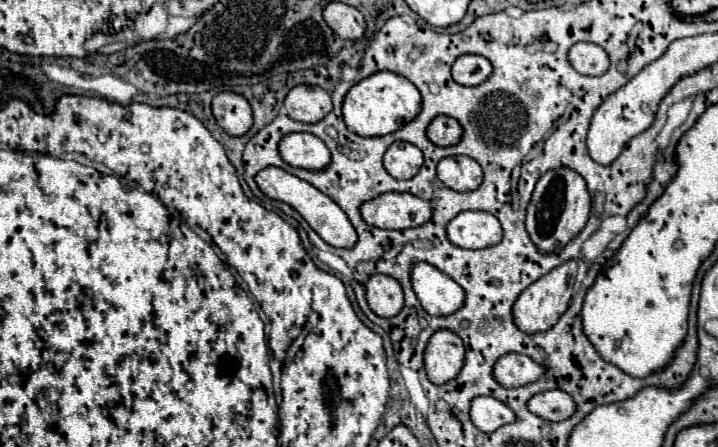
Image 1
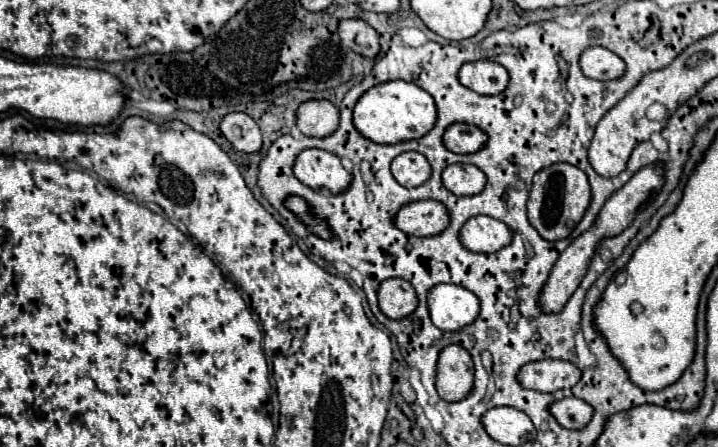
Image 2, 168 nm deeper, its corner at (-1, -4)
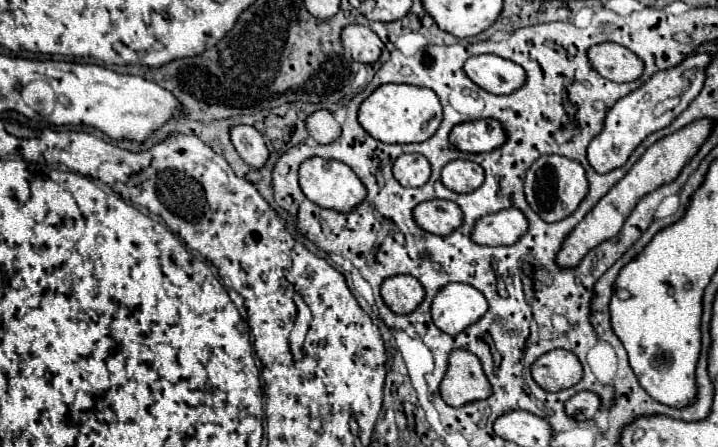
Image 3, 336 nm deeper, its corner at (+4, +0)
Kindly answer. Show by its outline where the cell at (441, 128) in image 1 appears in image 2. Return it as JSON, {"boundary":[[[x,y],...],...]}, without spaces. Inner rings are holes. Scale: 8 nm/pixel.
{"boundary":[[[454,123],[444,131],[442,141],[452,153],[474,153],[486,143],[486,133],[474,125]]]}

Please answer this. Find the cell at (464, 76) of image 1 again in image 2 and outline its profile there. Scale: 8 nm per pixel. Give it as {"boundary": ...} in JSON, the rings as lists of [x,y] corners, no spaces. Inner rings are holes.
{"boundary":[[[470,61],[464,63],[458,75],[460,83],[480,95],[498,95],[508,85],[508,71],[492,61]]]}

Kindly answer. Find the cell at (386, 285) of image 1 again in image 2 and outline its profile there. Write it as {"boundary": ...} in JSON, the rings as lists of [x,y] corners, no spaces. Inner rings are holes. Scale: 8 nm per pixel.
{"boundary":[[[386,279],[378,287],[378,305],[388,319],[404,319],[416,309],[418,299],[408,281]]]}

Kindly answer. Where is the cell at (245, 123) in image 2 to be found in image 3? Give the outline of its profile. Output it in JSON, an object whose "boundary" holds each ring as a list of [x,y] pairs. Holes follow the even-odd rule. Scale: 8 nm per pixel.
{"boundary":[[[249,125],[233,127],[231,141],[233,141],[237,153],[241,155],[241,159],[253,169],[261,169],[265,165],[265,161],[269,159],[269,149],[263,141],[263,135]]]}

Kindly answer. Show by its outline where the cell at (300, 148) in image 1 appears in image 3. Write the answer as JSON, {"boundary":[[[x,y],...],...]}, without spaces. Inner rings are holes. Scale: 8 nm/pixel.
{"boundary":[[[321,157],[307,159],[299,169],[299,183],[301,183],[303,193],[315,205],[325,207],[325,209],[335,209],[339,213],[349,213],[351,209],[355,209],[355,205],[363,203],[367,197],[367,189],[361,183],[361,179],[353,173],[353,169],[335,159],[321,159]]]}

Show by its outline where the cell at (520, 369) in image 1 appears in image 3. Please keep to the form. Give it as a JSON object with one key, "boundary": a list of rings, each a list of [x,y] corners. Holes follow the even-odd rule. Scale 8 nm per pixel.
{"boundary":[[[553,349],[533,363],[531,373],[537,385],[545,391],[561,391],[581,381],[583,367],[575,353],[567,349]]]}

